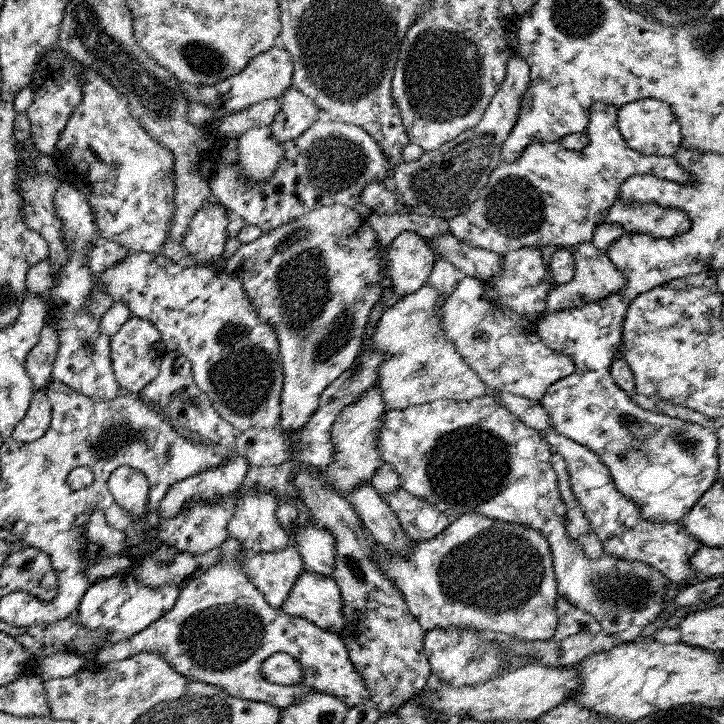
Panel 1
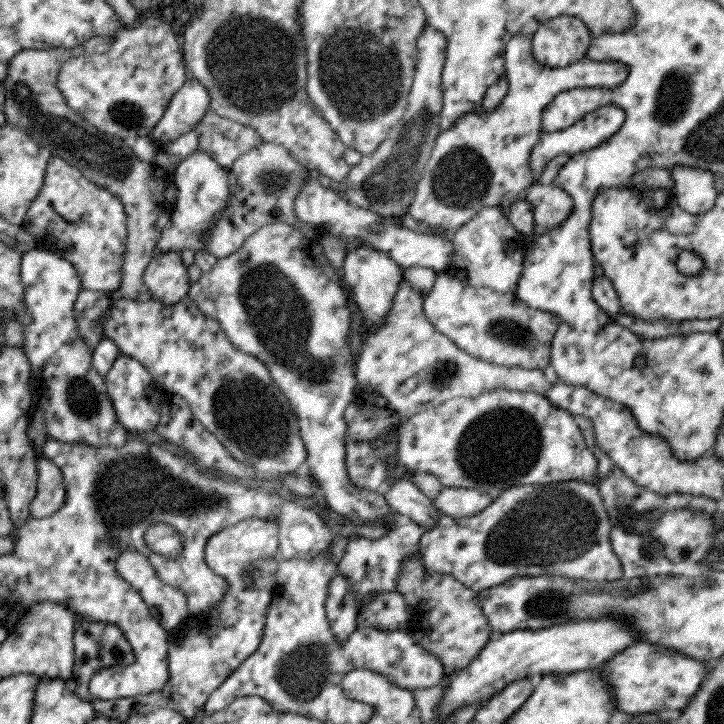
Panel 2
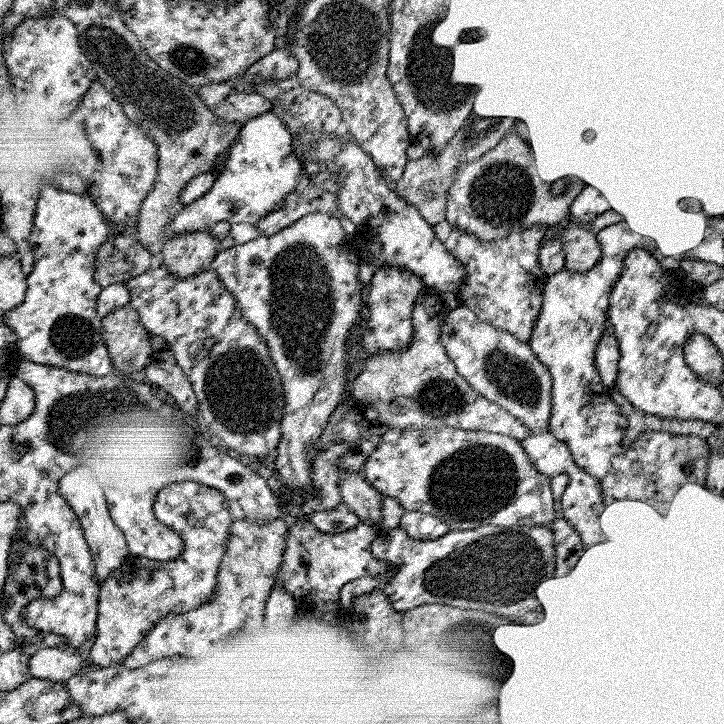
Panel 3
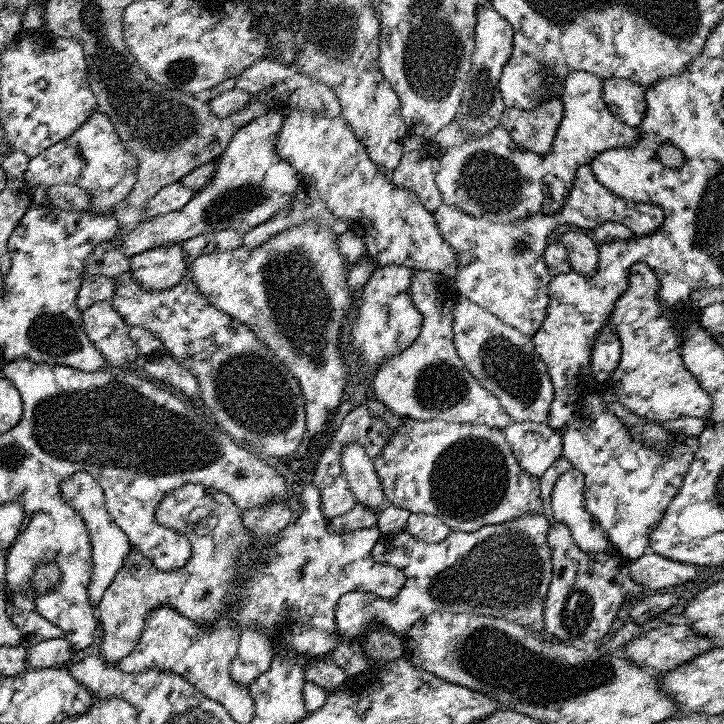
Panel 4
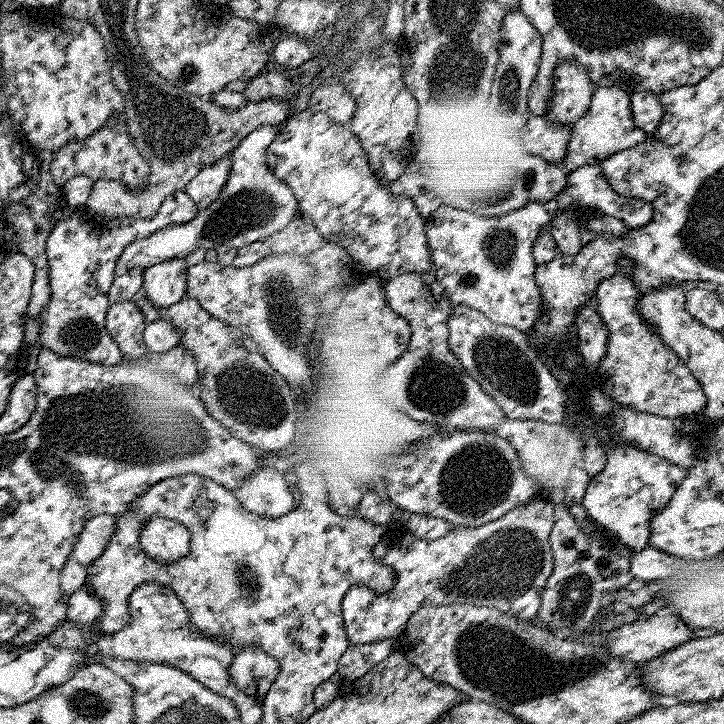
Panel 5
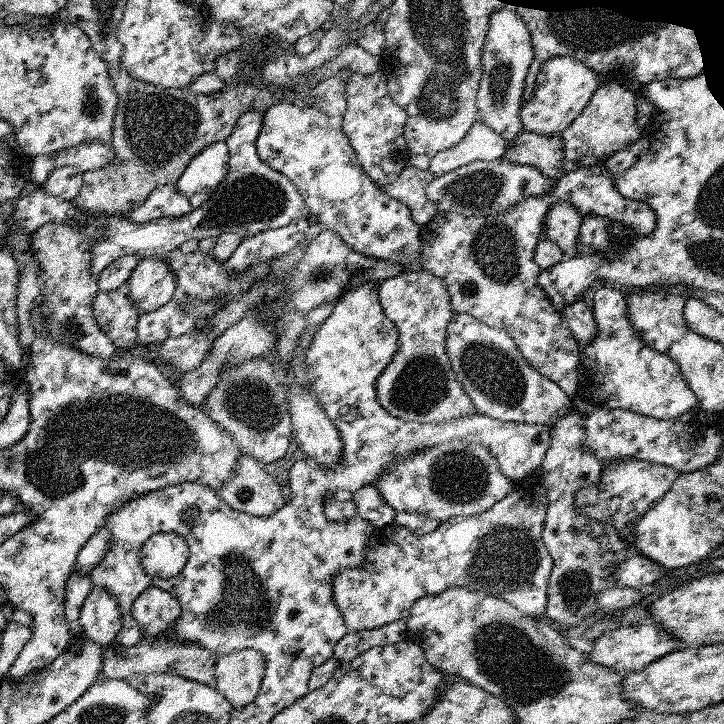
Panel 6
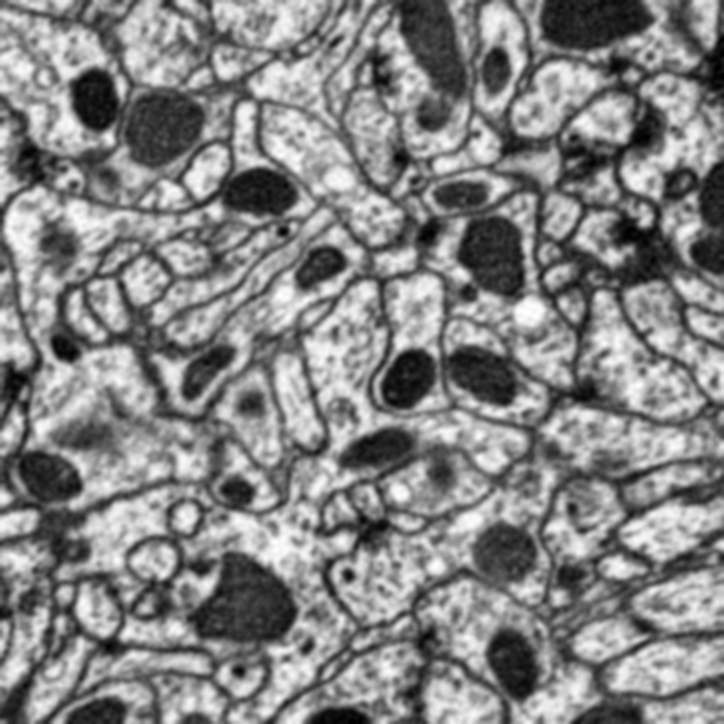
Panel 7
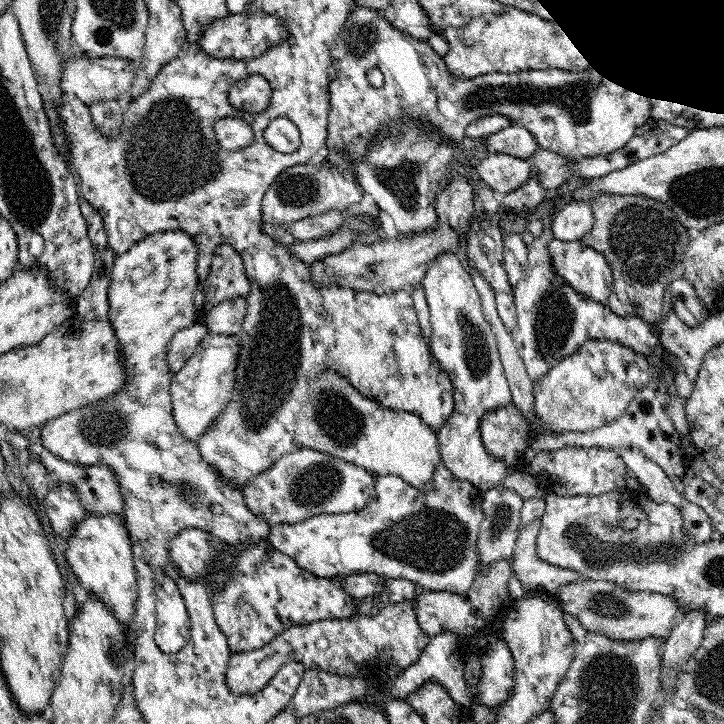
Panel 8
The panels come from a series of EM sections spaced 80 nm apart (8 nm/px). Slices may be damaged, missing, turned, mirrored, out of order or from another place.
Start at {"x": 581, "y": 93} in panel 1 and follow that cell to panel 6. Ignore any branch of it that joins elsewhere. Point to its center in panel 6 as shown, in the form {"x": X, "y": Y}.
{"x": 627, "y": 28}

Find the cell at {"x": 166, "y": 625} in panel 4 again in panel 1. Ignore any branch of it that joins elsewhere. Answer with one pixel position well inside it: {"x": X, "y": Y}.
{"x": 221, "y": 629}

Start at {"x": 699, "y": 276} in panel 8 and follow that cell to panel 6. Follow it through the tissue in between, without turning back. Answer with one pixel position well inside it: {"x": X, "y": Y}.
{"x": 169, "y": 42}

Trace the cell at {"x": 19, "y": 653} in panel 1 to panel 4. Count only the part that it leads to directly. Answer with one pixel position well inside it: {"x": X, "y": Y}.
{"x": 11, "y": 661}

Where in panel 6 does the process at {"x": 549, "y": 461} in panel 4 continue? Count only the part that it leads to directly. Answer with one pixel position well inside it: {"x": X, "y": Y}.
{"x": 264, "y": 584}

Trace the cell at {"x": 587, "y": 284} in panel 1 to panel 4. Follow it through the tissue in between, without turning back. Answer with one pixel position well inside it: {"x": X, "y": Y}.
{"x": 582, "y": 252}

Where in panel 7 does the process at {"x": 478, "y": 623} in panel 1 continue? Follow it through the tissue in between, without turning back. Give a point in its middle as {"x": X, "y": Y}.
{"x": 497, "y": 542}

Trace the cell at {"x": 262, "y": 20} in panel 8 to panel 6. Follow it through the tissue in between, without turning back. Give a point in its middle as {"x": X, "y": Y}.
{"x": 100, "y": 618}

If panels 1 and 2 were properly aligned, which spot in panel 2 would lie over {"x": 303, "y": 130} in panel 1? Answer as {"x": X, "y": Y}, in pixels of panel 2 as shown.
{"x": 234, "y": 155}

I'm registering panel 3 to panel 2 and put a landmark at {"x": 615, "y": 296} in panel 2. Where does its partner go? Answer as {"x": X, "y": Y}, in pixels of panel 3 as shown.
{"x": 620, "y": 369}

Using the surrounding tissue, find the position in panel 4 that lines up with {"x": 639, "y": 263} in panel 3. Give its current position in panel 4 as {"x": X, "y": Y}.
{"x": 646, "y": 281}

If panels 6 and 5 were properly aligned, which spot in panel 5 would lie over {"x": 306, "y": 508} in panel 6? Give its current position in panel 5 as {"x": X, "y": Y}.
{"x": 314, "y": 507}

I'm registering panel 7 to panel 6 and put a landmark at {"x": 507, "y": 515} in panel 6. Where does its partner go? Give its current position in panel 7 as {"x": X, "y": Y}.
{"x": 502, "y": 512}

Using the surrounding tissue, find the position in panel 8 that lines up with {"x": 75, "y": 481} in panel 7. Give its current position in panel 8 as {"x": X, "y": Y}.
{"x": 350, "y": 59}

